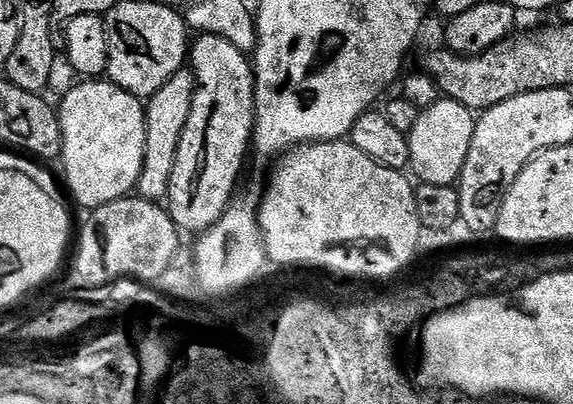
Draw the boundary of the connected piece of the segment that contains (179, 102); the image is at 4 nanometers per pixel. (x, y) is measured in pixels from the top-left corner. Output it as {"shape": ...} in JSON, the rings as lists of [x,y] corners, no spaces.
{"shape":[[[183,68],[147,99],[143,118],[145,136],[141,144],[139,172],[136,174],[136,180],[132,182],[133,190],[146,190],[143,188],[166,190],[168,188],[176,162],[178,144],[185,126],[182,117],[187,114],[195,89],[195,75],[189,69]]]}

